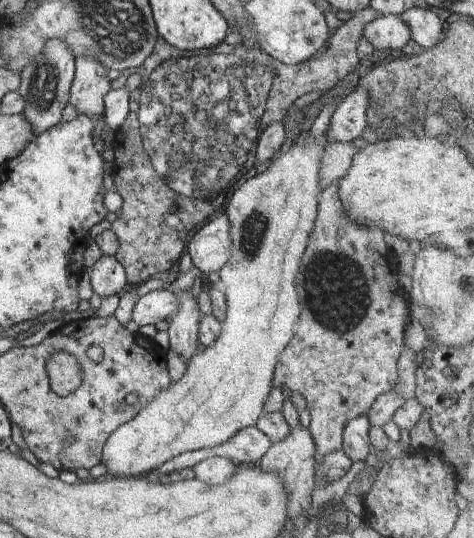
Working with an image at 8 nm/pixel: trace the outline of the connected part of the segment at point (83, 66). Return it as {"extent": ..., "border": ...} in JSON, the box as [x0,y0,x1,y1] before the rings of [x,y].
{"extent":[69,55,113,118],"border":[[[79,55],[74,57],[76,66],[74,79],[70,86],[70,99],[69,104],[72,104],[79,115],[85,115],[89,118],[95,116],[103,116],[104,114],[104,96],[113,88],[113,82],[107,77],[108,68],[94,56]]]}

